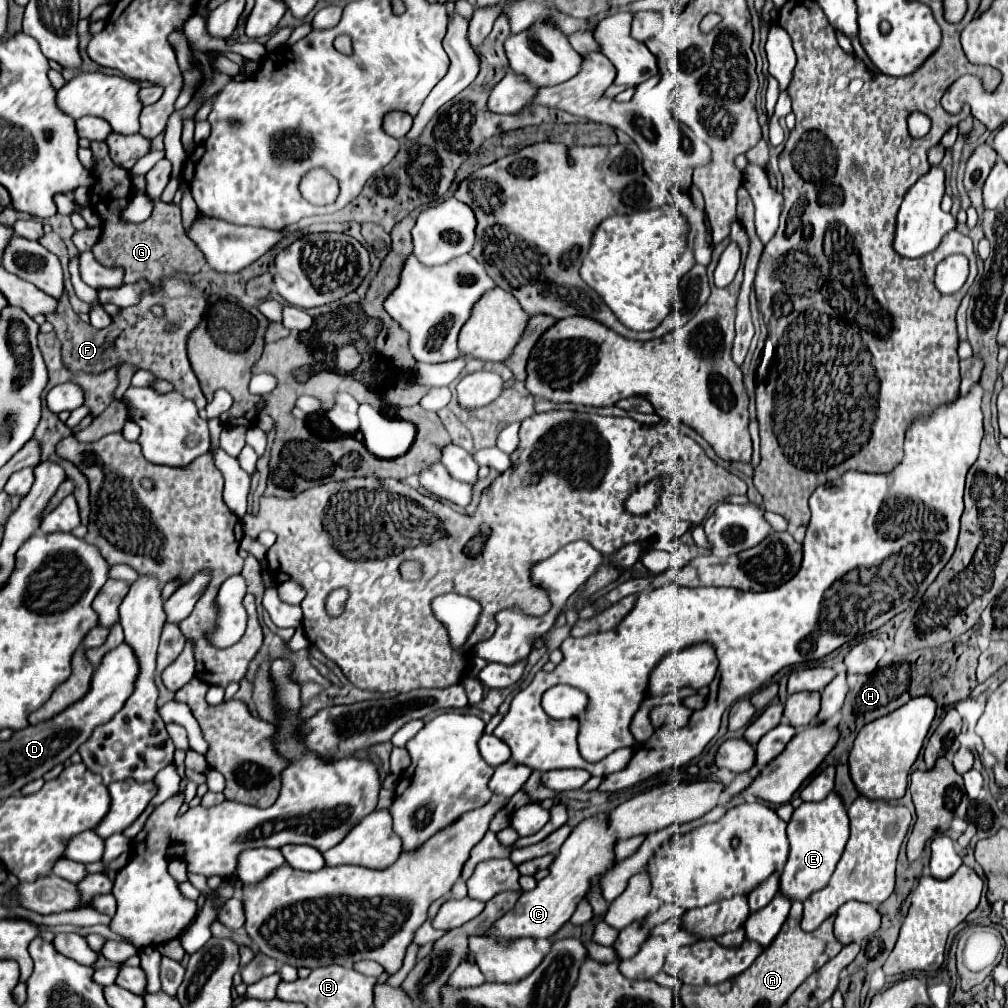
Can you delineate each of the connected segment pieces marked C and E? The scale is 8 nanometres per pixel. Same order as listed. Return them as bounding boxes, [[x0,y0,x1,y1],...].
[[488,815,616,939],[778,791,850,903]]

